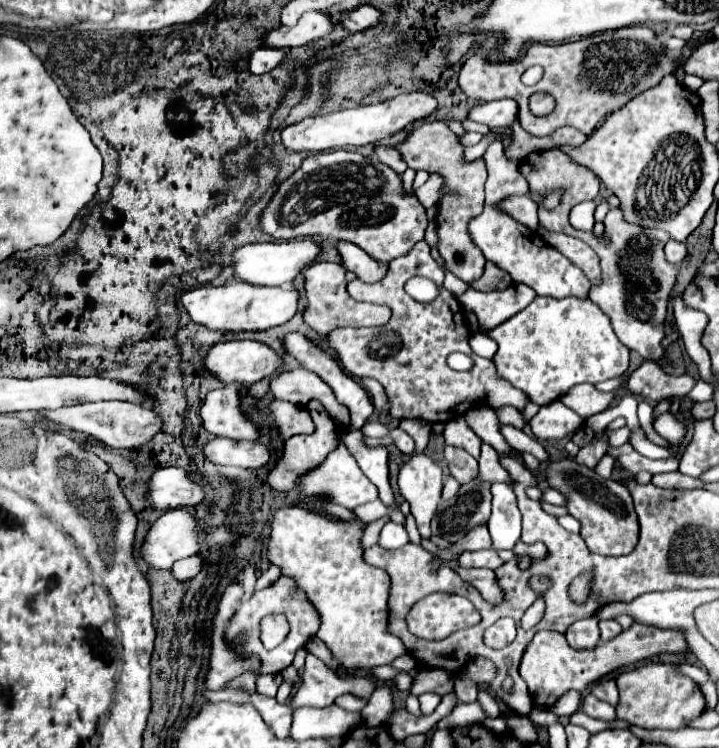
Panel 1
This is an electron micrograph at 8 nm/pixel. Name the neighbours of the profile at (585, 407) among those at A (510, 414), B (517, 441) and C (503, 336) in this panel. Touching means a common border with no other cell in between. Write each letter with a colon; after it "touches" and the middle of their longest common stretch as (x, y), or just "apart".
A: apart
B: apart
C: touches (575, 385)

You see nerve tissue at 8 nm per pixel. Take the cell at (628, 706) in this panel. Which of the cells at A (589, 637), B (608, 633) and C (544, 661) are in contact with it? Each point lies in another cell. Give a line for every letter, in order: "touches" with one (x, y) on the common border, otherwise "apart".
A: apart
B: apart
C: touches (634, 665)

